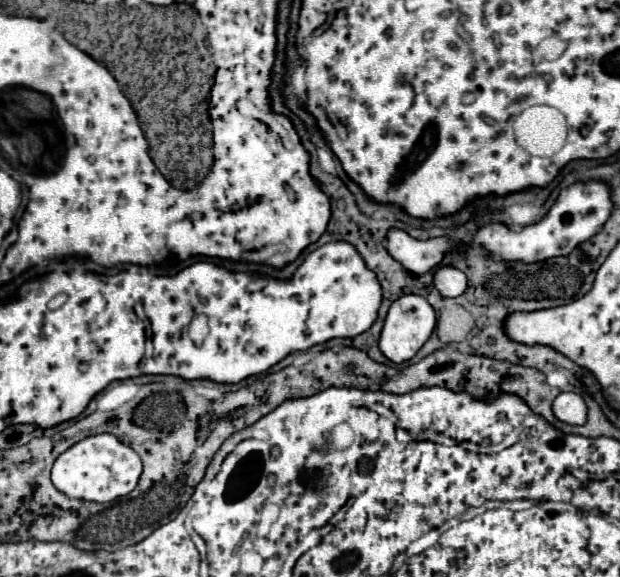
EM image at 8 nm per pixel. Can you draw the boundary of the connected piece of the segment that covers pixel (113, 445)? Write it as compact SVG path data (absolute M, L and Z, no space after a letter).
M96 434L66 450L52 468L52 482L60 492L132 492L142 474L140 456L112 434Z

